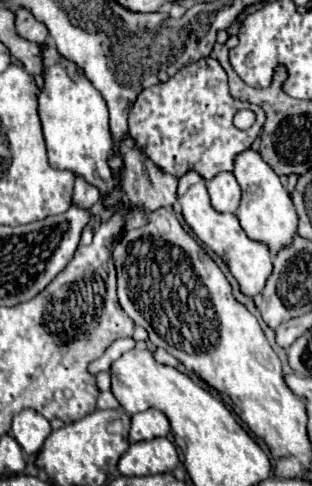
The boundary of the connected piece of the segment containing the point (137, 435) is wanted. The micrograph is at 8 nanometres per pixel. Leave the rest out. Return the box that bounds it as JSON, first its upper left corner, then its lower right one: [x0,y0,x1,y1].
[130,408,170,442]

